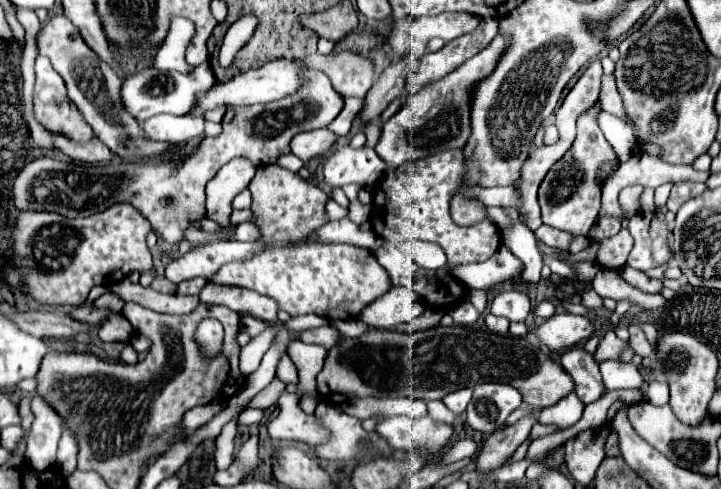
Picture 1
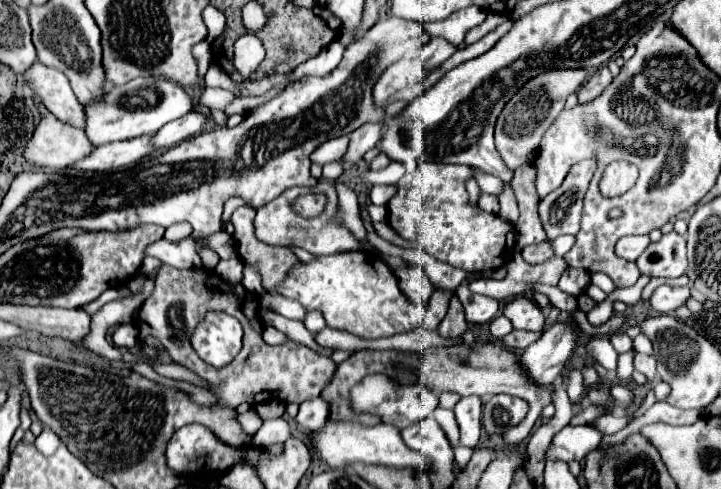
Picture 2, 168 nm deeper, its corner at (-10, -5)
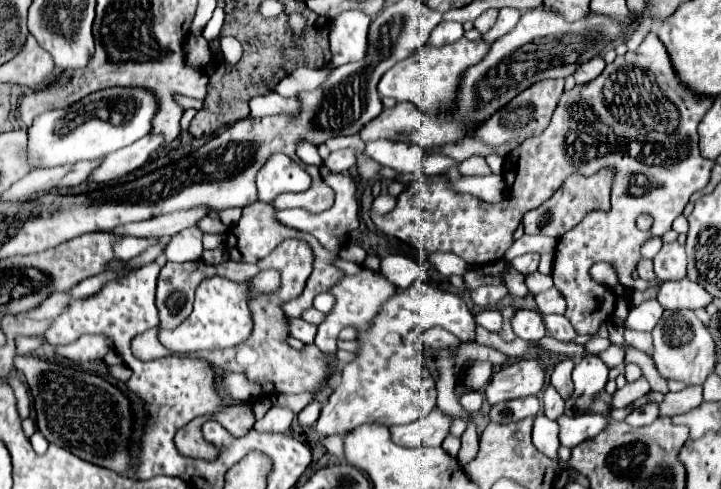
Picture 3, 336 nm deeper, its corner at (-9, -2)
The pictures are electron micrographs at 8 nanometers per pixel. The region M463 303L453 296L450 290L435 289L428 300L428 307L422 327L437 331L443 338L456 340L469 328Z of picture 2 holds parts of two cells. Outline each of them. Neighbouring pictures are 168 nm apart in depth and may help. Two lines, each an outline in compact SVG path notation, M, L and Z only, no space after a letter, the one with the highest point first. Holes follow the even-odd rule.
M435 289L428 300L428 307L423 319L422 327L430 331L436 331L439 322L449 310L449 303L453 294L450 290Z
M453 296L452 300L450 300L447 314L436 328L439 336L453 340L461 338L461 335L469 328L469 324L464 317L463 309L463 303L456 296Z

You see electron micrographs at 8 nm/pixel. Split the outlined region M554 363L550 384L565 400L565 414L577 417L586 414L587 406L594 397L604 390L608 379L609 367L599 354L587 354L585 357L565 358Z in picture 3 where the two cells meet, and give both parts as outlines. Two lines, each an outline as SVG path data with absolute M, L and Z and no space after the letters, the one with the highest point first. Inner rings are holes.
M587 354L576 358L571 380L575 385L574 394L565 400L565 414L577 417L586 414L587 406L591 405L594 397L604 390L608 379L609 367L599 357L599 354Z
M562 357L558 360L561 361L560 363L554 363L552 375L550 375L550 384L558 390L562 399L568 400L568 398L571 397L571 394L574 394L575 391L575 385L573 380L571 380L571 374L574 369L576 359L574 359L574 357Z

